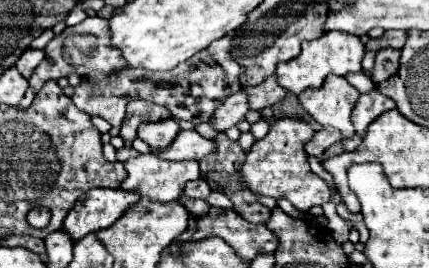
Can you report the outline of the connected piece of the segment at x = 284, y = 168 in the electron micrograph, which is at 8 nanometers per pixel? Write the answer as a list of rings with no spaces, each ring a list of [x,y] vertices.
[[[277,119],[271,123],[269,133],[255,141],[247,153],[243,167],[239,169],[239,181],[255,195],[269,195],[275,199],[287,199],[297,211],[309,211],[313,205],[323,205],[331,197],[329,185],[311,173],[303,143],[313,137],[313,129],[305,121],[297,119]]]

